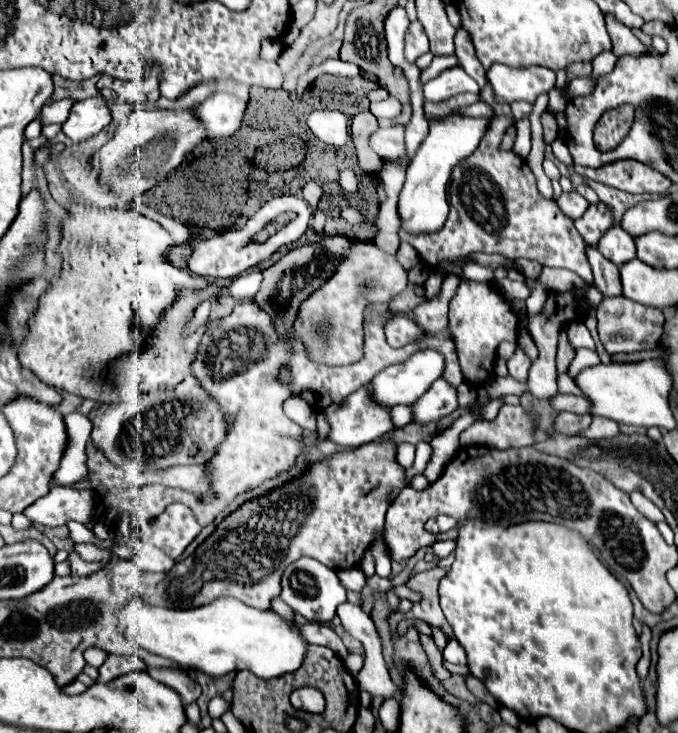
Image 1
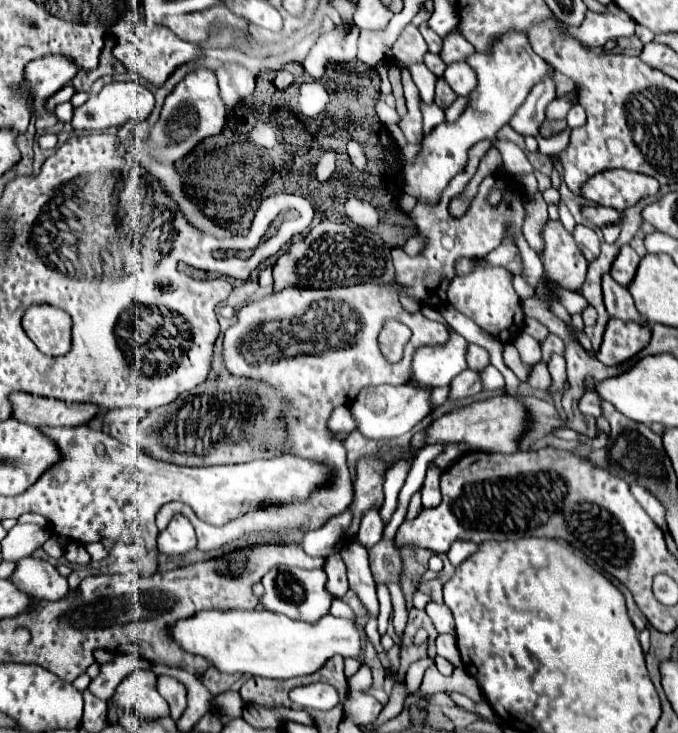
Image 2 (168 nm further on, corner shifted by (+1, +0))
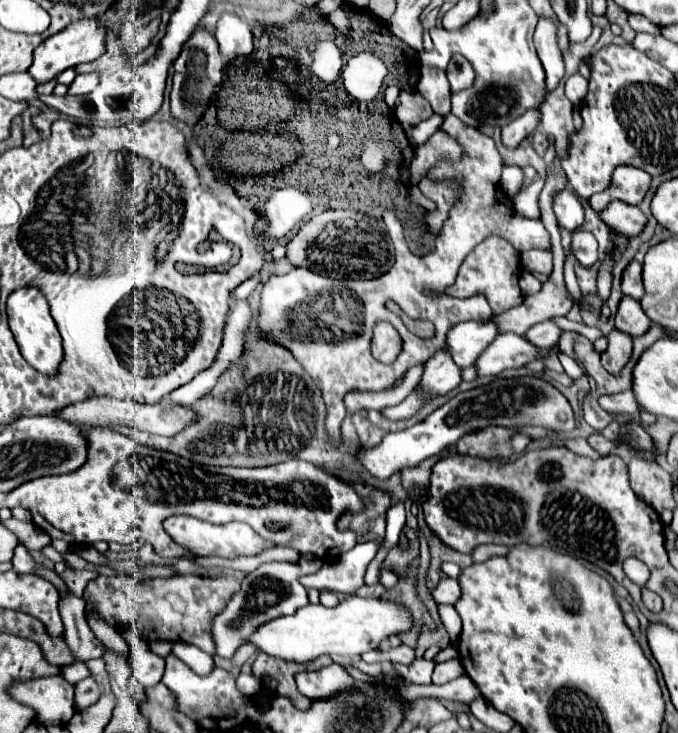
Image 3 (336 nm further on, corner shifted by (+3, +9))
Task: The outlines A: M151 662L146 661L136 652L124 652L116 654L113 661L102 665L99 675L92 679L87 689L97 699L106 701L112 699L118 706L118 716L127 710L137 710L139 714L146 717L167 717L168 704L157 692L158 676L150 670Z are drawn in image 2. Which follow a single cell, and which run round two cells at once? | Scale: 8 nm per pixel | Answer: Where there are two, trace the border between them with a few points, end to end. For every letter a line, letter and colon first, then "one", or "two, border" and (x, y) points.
A: two, border (149, 670), (142, 667), (135, 668), (116, 687), (111, 695), (112, 698)

